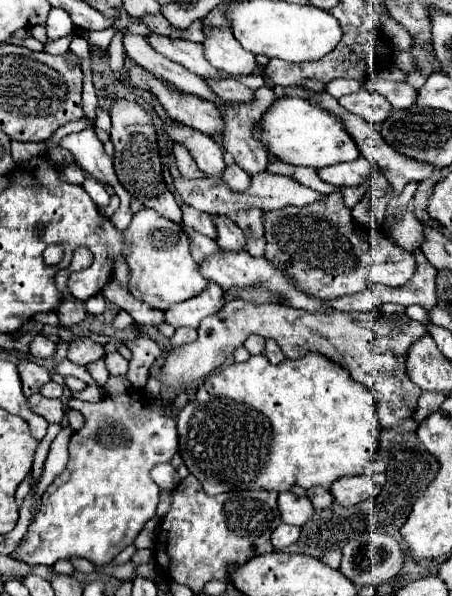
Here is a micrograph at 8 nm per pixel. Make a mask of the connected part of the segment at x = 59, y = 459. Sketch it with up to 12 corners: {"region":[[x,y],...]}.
{"region":[[62,428],[51,443],[37,503],[45,487],[65,469],[67,443],[73,430]]}

